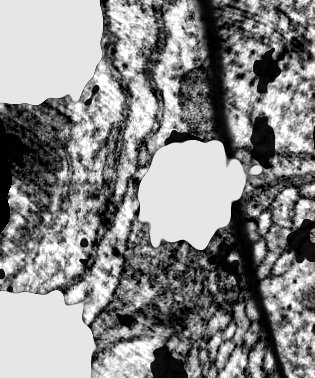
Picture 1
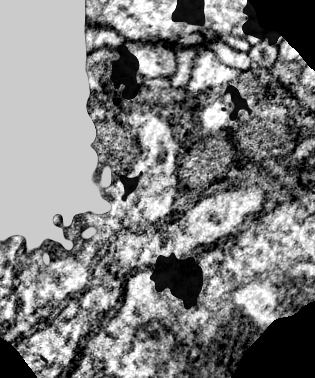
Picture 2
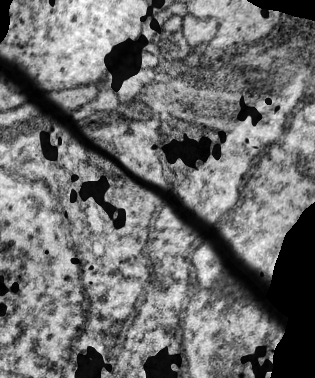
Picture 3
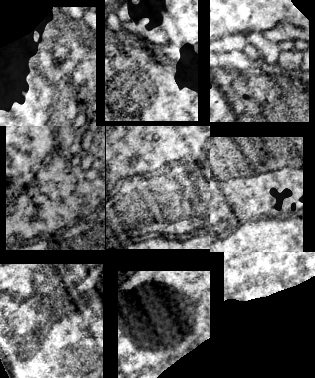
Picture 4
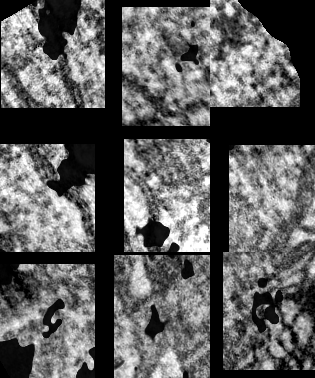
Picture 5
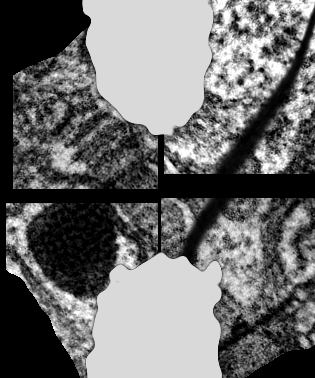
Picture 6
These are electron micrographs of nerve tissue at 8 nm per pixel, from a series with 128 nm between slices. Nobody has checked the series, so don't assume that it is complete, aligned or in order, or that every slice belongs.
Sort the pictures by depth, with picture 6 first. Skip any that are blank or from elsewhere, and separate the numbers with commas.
6, 4, 3, 2, 5, 1

